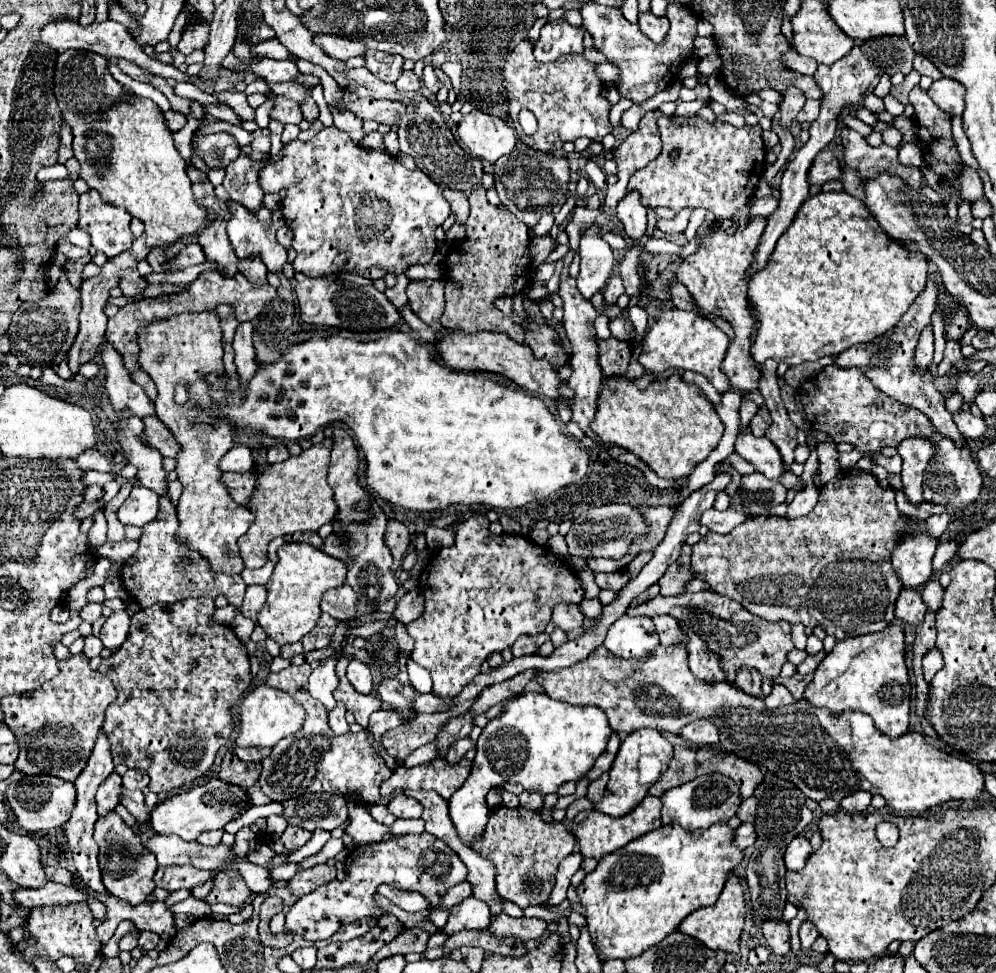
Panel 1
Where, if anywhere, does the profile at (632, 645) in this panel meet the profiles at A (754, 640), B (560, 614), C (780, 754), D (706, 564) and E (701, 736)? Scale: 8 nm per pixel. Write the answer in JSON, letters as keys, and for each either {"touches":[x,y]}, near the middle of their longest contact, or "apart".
{"A":{"touches":[639,615]},"B":"apart","C":{"touches":[627,658]},"D":"apart","E":"apart"}

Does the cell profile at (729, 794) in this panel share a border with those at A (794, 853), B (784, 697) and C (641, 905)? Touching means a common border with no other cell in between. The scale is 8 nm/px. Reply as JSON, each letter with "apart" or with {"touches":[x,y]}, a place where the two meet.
{"A":"apart","B":"apart","C":{"touches":[696,829]}}

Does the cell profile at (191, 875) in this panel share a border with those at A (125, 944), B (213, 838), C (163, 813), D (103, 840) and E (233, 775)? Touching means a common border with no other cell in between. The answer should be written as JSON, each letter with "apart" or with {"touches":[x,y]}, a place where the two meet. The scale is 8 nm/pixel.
{"A":"apart","B":"apart","C":"apart","D":{"touches":[153,875]},"E":"apart"}

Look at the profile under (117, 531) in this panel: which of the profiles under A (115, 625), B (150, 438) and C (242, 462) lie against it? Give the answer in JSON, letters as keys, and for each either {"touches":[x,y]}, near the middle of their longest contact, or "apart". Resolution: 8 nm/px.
{"A":"apart","B":"apart","C":"apart"}

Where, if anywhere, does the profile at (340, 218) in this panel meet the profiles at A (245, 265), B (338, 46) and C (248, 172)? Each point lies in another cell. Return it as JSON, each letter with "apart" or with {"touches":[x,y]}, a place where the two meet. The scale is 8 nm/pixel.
{"A":"apart","B":"apart","C":{"touches":[258,177]}}

